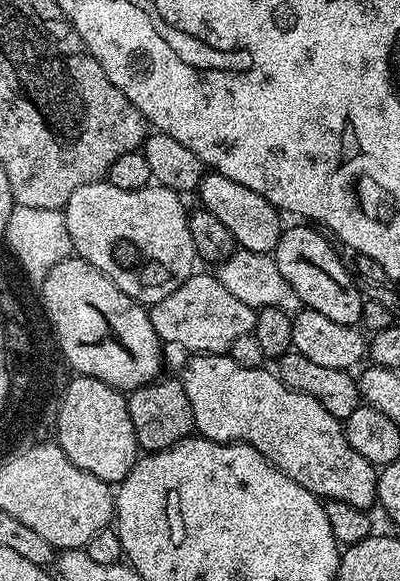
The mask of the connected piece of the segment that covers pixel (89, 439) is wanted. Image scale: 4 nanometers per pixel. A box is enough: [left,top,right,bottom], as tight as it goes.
[57,375,141,485]

